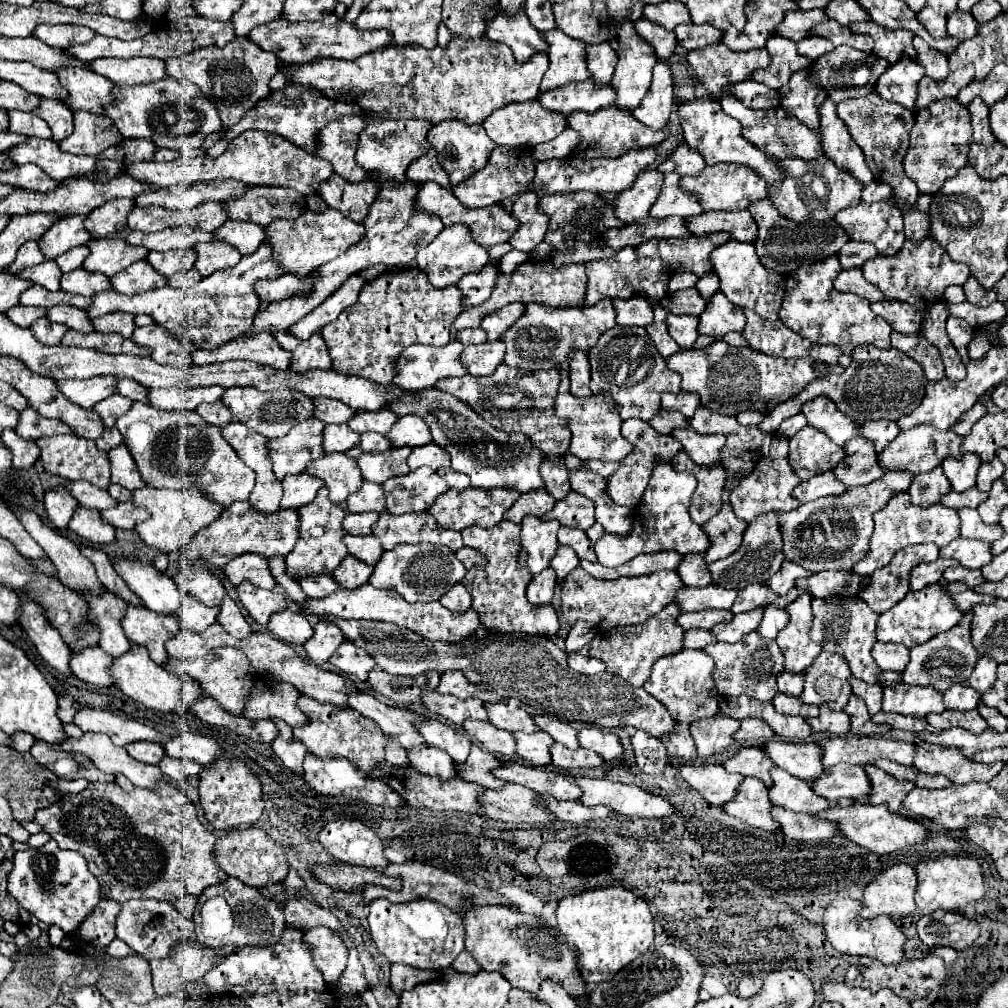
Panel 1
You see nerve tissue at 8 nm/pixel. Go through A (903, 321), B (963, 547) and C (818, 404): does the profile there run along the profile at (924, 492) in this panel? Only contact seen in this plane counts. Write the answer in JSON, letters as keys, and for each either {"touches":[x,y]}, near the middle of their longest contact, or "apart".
{"A":"apart","B":"apart","C":"apart"}

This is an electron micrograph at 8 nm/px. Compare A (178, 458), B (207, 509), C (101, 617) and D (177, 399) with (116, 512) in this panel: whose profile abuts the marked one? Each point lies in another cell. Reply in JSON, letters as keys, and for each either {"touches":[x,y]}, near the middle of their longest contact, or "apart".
{"A":"apart","B":{"touches":[141,508]},"C":"apart","D":"apart"}

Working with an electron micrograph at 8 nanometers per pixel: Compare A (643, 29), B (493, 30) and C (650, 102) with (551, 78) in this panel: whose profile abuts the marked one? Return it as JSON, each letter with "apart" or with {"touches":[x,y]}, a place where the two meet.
{"A":"apart","B":{"touches":[544,41]},"C":"apart"}

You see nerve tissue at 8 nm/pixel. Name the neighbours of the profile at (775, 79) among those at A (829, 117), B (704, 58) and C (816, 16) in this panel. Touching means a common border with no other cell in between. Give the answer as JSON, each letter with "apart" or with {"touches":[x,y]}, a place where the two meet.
{"A":"apart","B":{"touches":[764,66]},"C":{"touches":[785,37]}}

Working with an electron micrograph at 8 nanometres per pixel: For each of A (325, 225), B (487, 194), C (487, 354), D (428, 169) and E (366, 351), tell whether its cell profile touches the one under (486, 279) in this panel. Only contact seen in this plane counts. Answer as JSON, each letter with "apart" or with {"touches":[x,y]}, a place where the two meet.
{"A":"apart","B":"apart","C":"apart","D":"apart","E":{"touches":[461,296]}}

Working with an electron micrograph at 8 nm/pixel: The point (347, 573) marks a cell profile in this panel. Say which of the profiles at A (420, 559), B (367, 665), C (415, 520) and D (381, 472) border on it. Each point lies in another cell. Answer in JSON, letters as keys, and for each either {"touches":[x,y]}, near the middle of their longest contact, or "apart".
{"A":{"touches":[371,574]},"B":"apart","C":"apart","D":"apart"}

